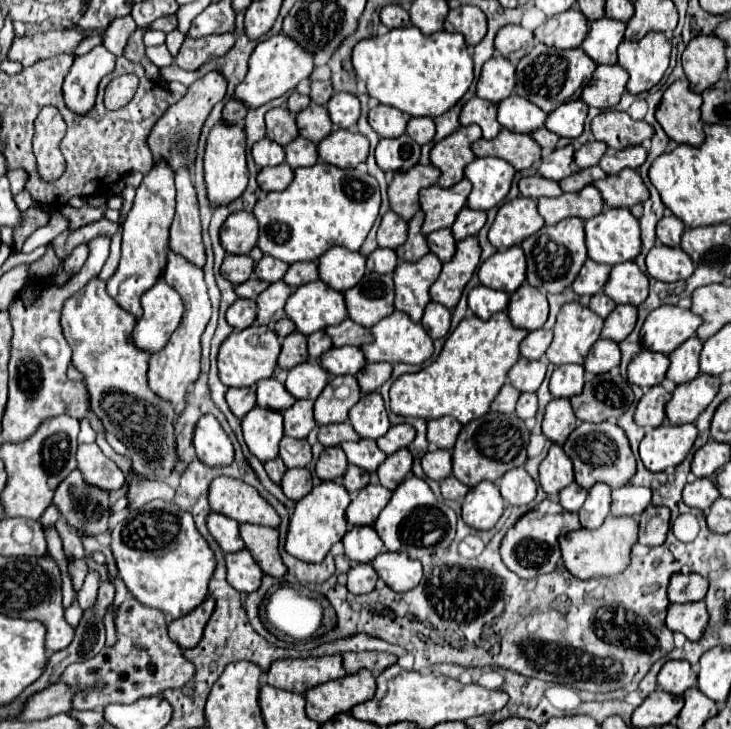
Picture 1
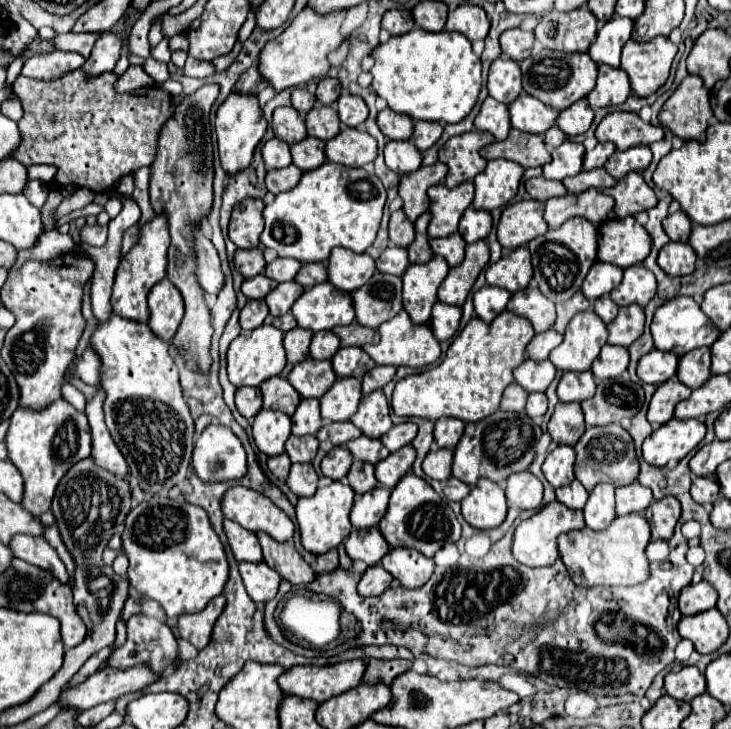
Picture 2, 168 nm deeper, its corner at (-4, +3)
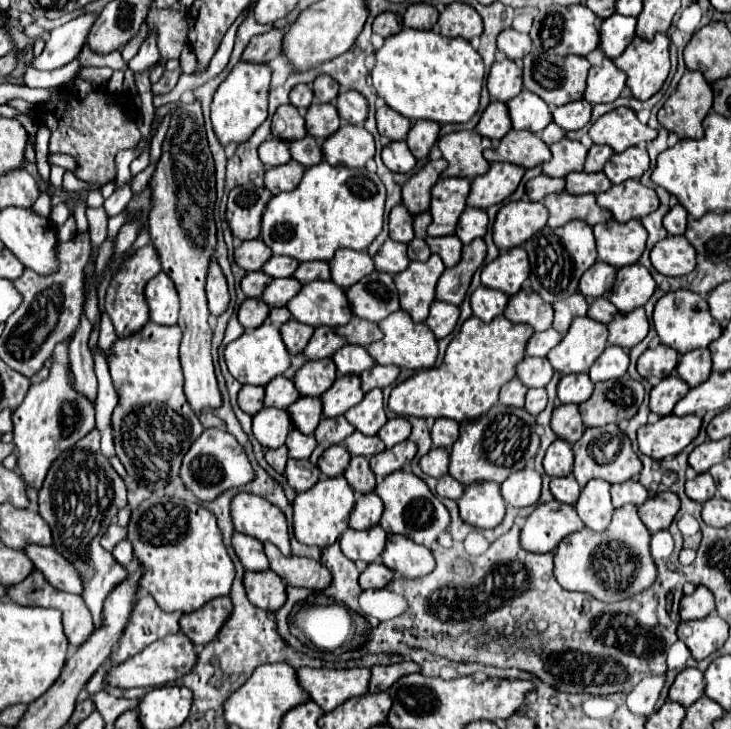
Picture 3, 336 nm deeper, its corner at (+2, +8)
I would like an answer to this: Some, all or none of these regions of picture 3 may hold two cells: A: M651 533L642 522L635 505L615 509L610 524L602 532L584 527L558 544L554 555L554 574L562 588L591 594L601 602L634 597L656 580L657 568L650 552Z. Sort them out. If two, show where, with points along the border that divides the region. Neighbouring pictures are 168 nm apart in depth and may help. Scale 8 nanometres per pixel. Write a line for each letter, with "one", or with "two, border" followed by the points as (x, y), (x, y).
A: one

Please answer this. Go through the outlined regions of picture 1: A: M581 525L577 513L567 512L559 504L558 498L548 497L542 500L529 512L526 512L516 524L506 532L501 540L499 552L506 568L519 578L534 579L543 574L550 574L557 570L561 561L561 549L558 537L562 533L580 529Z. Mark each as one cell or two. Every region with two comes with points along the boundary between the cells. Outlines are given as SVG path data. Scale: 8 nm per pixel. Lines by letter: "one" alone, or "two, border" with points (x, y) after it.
A: one

